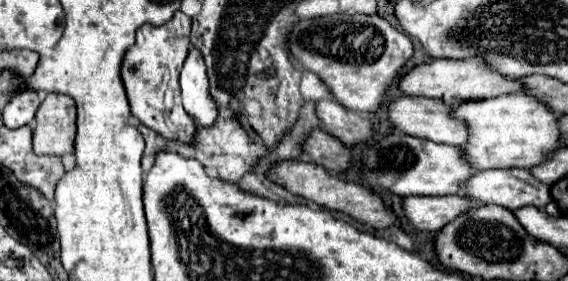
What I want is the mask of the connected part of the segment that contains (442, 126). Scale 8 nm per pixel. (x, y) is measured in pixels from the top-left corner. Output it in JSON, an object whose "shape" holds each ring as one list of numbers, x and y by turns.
{"shape":[[398,98,394,102,390,102,390,112,388,118,392,122,392,126,396,130,402,130,404,134,410,136,418,136,418,138,428,138,432,142,442,142,442,144,452,144,452,146,464,146,468,142,468,126,466,122,454,118,450,114,452,104,446,104,442,100,434,100,434,98]]}

